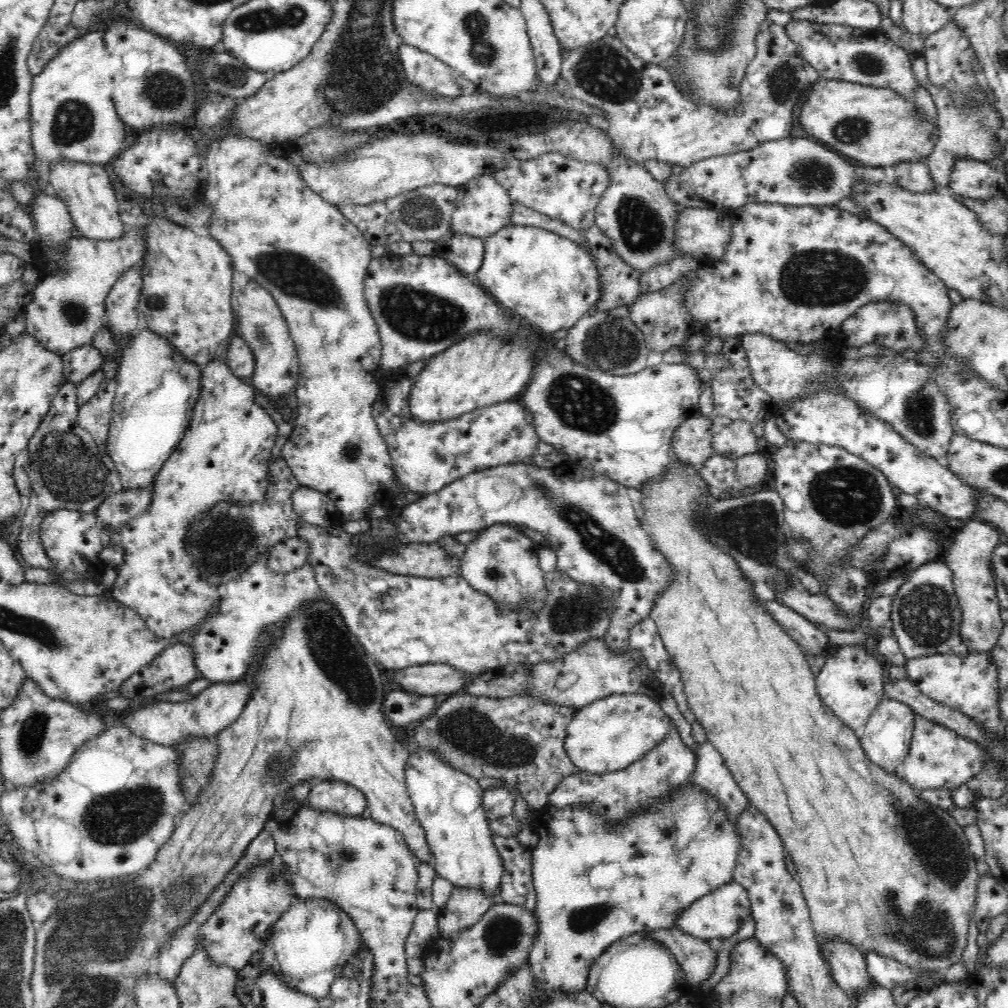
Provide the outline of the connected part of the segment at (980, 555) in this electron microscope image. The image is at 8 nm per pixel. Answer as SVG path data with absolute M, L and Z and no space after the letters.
M973 519L967 522L960 534L956 534L954 544L949 544L948 550L943 552L943 559L953 572L954 594L963 614L960 627L962 640L972 651L988 653L997 643L1007 619L998 603L997 581L990 567L990 556L1002 542L1003 535L998 528L982 521Z

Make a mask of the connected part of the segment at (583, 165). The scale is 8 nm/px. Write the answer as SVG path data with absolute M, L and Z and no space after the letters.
M558 151L545 152L528 160L517 159L512 154L504 154L504 157L506 168L498 170L495 177L506 188L507 194L513 203L518 202L540 214L560 219L577 231L585 232L588 228L594 226L595 208L609 184L609 171L605 169L602 163L578 161L572 157L562 155Z

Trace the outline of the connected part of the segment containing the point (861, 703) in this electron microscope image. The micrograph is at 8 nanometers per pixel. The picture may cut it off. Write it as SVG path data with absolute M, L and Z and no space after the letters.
M844 645L838 652L827 657L816 677L817 691L824 706L827 706L855 735L860 738L865 724L874 708L884 700L885 663L877 659L866 648Z

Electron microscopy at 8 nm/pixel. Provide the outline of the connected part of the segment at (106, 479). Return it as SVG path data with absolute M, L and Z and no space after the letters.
M65 382L58 390L49 412L42 418L34 436L30 440L26 450L29 453L29 479L31 480L31 494L26 499L26 508L20 516L21 531L18 536L18 549L23 559L36 569L49 570L50 561L43 549L42 539L40 539L40 524L44 518L53 511L59 509L96 513L100 504L112 496L114 492L112 478L115 477L114 470L110 470L102 461L100 452L94 438L86 429L79 425L79 407L77 404L76 385L72 382Z

